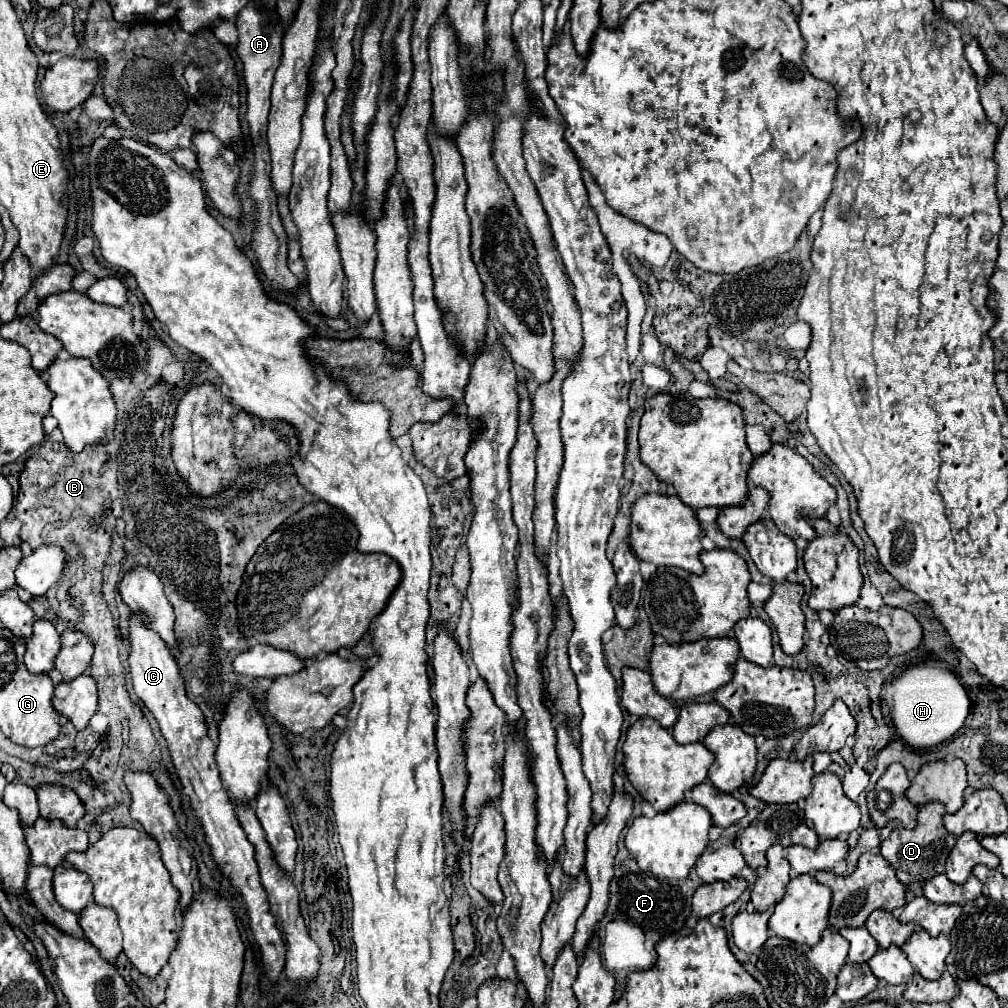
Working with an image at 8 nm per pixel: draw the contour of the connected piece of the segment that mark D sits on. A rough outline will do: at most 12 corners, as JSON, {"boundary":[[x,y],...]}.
{"boundary":[[929,802],[917,826],[897,826],[881,842],[883,858],[905,884],[945,870],[955,836],[945,806]]}

